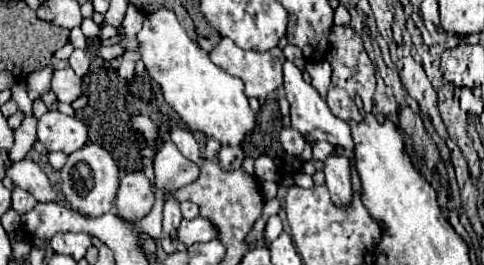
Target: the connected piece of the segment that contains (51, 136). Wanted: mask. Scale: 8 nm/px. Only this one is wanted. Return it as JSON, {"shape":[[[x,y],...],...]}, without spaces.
{"shape":[[[47,111],[37,119],[37,139],[47,147],[47,151],[63,151],[71,155],[81,149],[87,141],[87,127],[61,111]]]}

